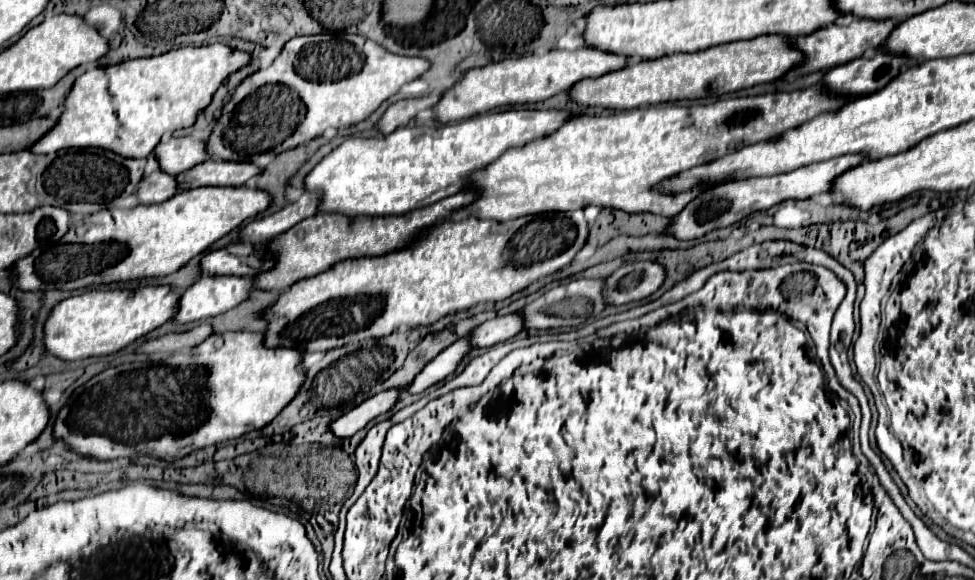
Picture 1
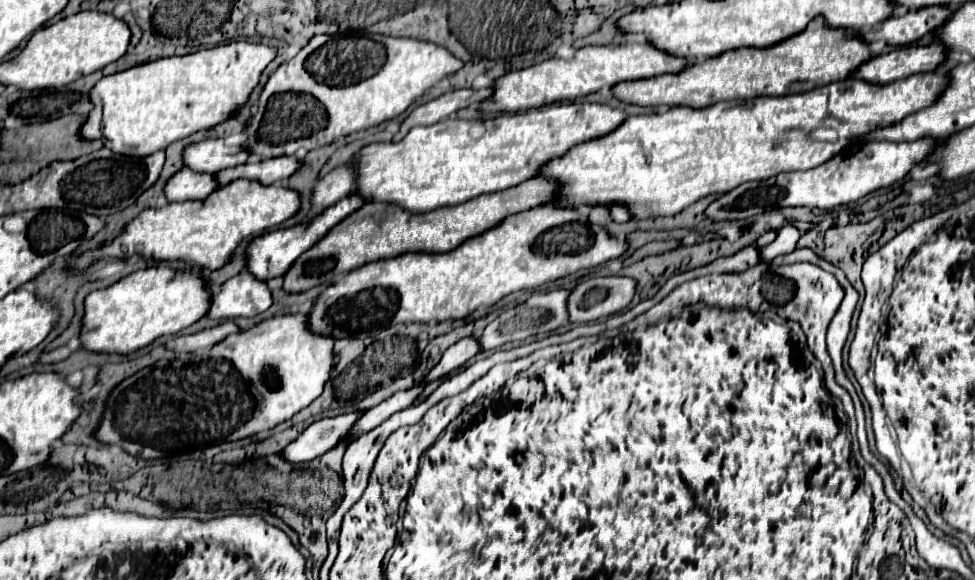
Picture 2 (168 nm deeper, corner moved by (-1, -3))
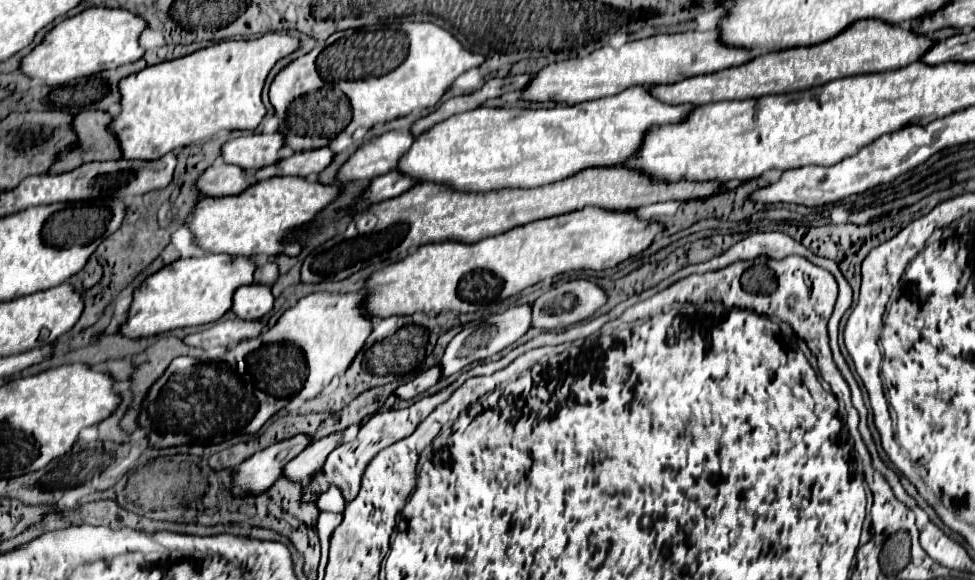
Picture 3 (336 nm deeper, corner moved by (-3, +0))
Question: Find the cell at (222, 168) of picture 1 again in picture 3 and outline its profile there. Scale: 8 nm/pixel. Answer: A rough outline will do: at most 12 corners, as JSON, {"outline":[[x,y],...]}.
{"outline":[[328,148],[296,152],[258,168],[252,178],[310,176],[332,160]]}

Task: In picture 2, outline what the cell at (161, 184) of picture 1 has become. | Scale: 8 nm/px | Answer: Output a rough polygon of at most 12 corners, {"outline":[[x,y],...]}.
{"outline":[[182,169],[166,183],[168,201],[206,199],[214,173]]}

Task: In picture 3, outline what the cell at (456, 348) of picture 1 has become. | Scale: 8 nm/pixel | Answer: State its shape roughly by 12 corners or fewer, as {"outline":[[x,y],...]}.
{"outline":[[324,436],[286,464],[284,476],[298,482],[318,472],[328,454],[342,444]]}

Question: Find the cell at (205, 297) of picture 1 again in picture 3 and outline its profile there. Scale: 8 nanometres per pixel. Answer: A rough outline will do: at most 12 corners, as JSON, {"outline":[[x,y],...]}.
{"outline":[[246,284],[230,310],[258,320],[272,310],[270,286]]}

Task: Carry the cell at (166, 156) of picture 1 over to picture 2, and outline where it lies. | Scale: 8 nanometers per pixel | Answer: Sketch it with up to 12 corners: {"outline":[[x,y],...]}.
{"outline":[[206,139],[184,149],[194,171],[218,173],[248,161],[246,147]]}

